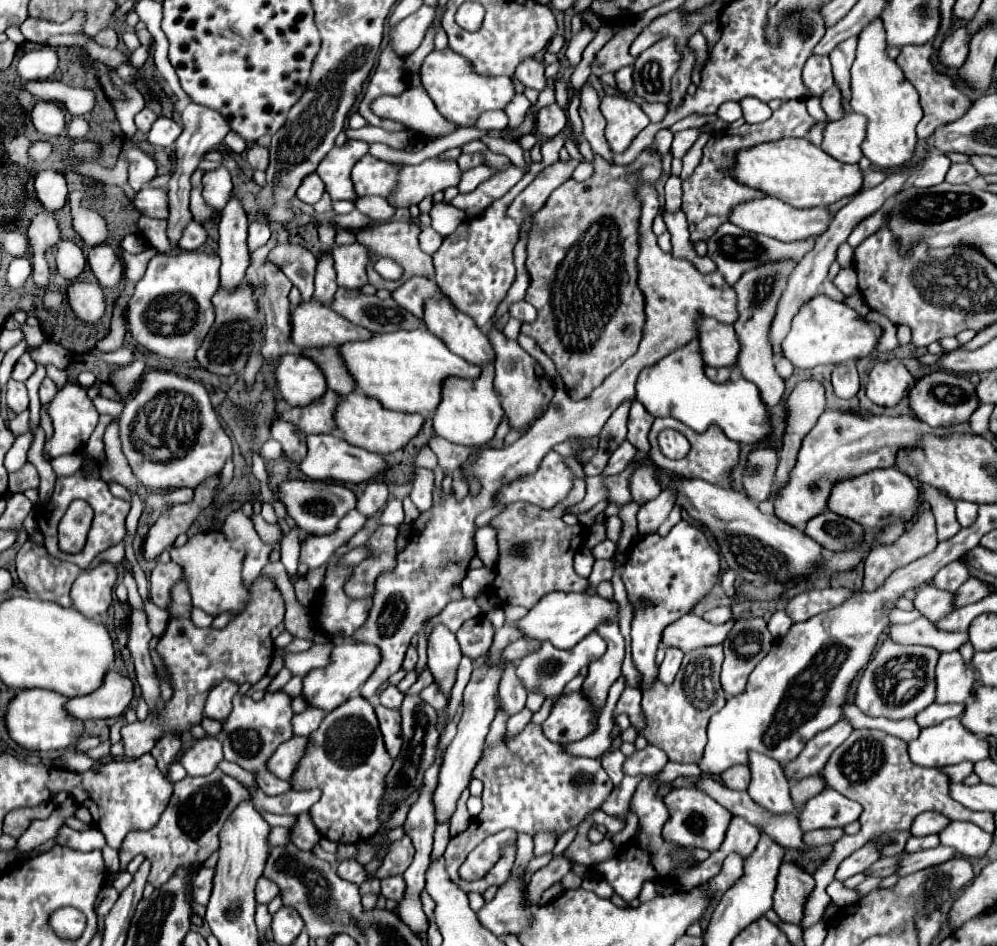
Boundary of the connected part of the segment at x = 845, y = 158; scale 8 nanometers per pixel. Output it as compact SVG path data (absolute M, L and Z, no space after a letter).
M849 113L839 121L827 123L821 149L829 151L841 163L859 163L863 157L861 143L865 137L865 119L857 113Z

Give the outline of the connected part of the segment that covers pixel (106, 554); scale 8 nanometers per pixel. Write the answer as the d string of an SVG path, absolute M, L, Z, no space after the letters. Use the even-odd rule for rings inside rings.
M121 541L121 543L115 545L115 547L109 547L109 549L103 551L101 555L97 555L97 559L91 563L91 567L95 567L95 565L101 563L101 561L109 561L109 563L113 563L113 565L119 565L123 559L125 559L125 541Z

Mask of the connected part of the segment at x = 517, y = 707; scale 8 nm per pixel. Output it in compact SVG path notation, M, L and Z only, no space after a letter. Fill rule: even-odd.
M509 665L503 679L501 679L501 687L499 687L499 699L501 699L501 709L511 717L515 713L519 713L525 707L525 699L527 699L527 691L521 687L521 683L517 683L515 677L515 665Z

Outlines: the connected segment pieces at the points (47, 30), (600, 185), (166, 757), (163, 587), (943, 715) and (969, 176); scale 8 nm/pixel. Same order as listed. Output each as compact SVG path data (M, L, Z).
M27 17L21 23L19 29L25 35L25 39L31 41L31 43L45 43L47 37L63 33L61 25L57 25L57 23L49 21L49 19L37 19L37 17Z
M643 151L633 163L619 165L619 167L605 163L605 159L595 155L593 165L595 165L595 173L587 181L577 183L575 179L569 179L567 183L557 187L557 191L553 191L553 195L547 199L545 207L541 211L537 211L535 215L531 215L531 229L527 233L527 261L525 261L525 265L527 265L531 283L529 283L525 301L531 303L537 309L537 319L533 323L523 323L521 333L533 337L537 341L537 345L551 357L551 361L557 367L557 373L565 381L569 397L575 399L575 401L589 397L591 391L595 387L599 387L605 381L605 377L609 377L617 367L621 367L623 361L627 361L631 355L635 355L635 351L639 347L641 327L645 323L645 313L643 313L645 301L643 301L643 295L641 295L641 291L637 287L637 263L635 263L635 259L637 259L637 201L633 199L633 187L641 179L643 181L657 181L659 175L661 175L661 157L659 157L659 153L649 153L649 151Z
M163 735L163 737L157 741L157 745L153 747L151 755L155 757L157 767L159 767L159 771L161 771L165 777L169 775L169 765L177 759L179 749L181 749L181 739L175 737L175 735Z
M157 563L155 569L151 571L151 587L149 587L149 597L155 605L167 607L171 603L171 589L173 585L181 579L181 567L177 563Z
M931 703L927 709L919 711L915 715L915 721L919 727L931 727L931 725L939 725L941 721L945 719L951 719L951 717L959 717L963 713L963 705L957 705L957 703Z
M959 163L959 165L951 165L945 181L947 183L969 183L977 177L979 177L979 173L971 163Z

